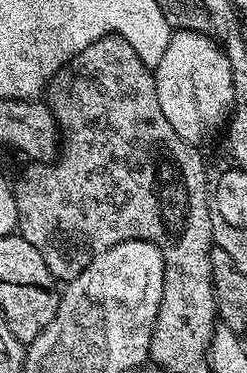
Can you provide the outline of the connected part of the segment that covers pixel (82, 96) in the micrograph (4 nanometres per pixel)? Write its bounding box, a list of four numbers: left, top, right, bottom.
[16,35,216,297]

